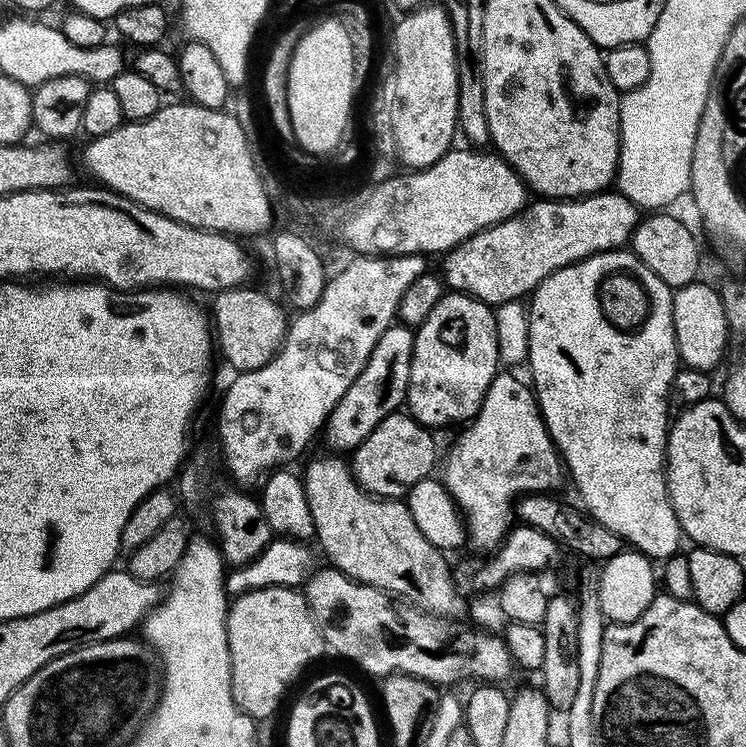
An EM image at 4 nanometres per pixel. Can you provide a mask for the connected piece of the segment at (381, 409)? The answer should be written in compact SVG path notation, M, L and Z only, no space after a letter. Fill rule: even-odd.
M393 322L378 338L362 374L350 382L350 390L338 398L338 406L328 415L328 422L322 429L322 436L328 439L329 449L340 454L351 453L367 438L390 413L397 411L407 401L410 380L410 358L414 348L413 329Z

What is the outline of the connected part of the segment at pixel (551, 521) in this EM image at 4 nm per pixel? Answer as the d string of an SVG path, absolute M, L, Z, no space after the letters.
M525 494L520 496L520 498L515 501L515 511L514 511L515 519L519 521L519 523L523 525L523 527L536 528L542 534L546 534L547 536L549 536L551 540L556 541L557 545L559 545L561 549L573 548L573 550L576 551L577 554L581 556L582 558L581 561L584 561L584 562L603 562L603 561L609 560L610 558L614 558L615 556L617 556L618 553L625 551L626 545L624 541L621 540L618 534L614 534L614 530L610 530L606 526L602 526L602 522L598 522L592 516L585 514L583 511L580 511L581 513L576 512L576 508L574 505L563 504L563 502L559 500L558 496L559 495L556 495L556 494Z

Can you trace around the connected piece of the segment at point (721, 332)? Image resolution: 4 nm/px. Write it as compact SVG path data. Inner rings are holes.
M693 282L672 293L672 321L676 331L676 355L681 365L701 370L712 367L728 348L730 327L719 291L708 284Z

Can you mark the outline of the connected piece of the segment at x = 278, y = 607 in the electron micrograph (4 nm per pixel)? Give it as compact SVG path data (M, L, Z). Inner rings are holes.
M259 588L244 592L231 601L227 621L234 702L253 721L267 721L264 719L279 706L288 683L311 660L326 652L324 633L303 591L296 588Z

